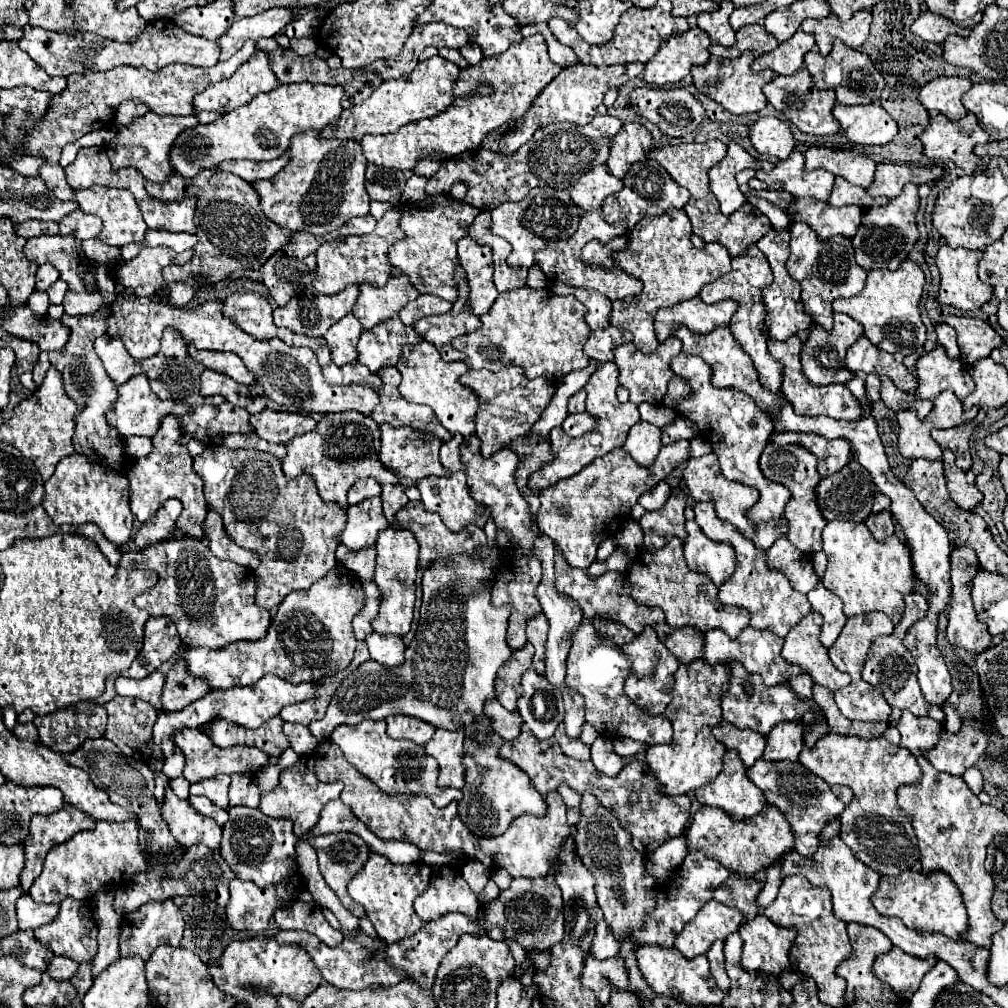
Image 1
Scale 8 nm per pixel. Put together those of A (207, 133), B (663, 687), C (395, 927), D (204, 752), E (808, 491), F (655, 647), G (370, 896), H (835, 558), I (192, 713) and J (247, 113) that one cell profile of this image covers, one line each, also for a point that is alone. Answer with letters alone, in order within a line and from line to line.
A J
B F
C G
D
E
H
I

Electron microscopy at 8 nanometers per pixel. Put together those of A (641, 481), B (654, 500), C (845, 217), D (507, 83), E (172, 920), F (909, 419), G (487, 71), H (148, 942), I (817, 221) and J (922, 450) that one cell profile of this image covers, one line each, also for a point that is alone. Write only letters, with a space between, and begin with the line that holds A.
A
B
C I
D G
E H
F J

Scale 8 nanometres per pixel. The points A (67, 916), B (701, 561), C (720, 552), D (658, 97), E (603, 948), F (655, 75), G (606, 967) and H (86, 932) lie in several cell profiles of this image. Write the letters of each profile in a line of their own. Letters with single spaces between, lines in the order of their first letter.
A H
B C
D
E
F
G

